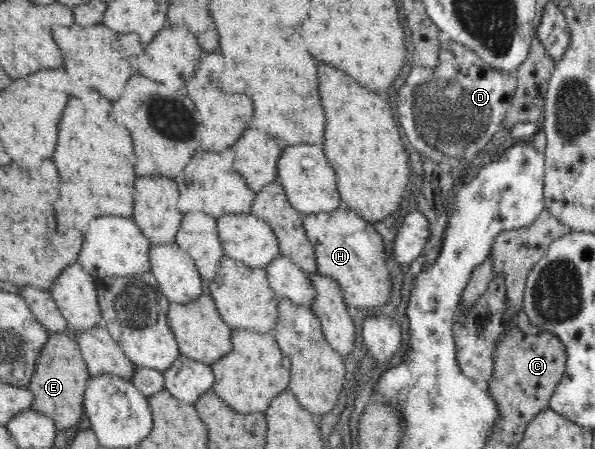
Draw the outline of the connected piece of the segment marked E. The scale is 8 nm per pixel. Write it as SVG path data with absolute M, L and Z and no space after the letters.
M47 332L45 344L37 353L36 364L29 376L28 390L32 391L32 409L51 418L57 430L76 426L84 416L84 388L89 380L88 367L81 358L77 342L64 333Z

